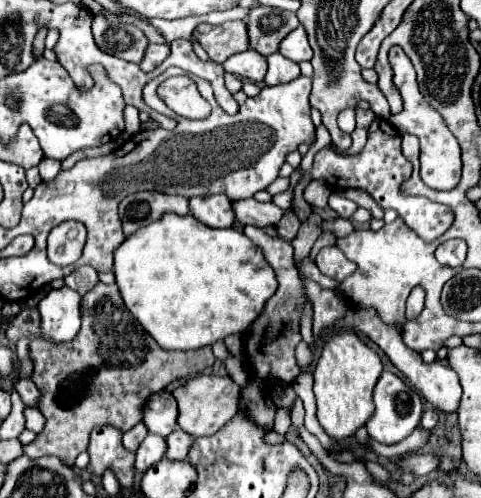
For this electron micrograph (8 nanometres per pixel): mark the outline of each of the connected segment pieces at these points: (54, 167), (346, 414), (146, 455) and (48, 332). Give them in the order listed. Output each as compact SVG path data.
M43 158L37 168L39 168L43 180L53 180L61 170L61 162L59 160L51 160L51 158Z
M341 330L331 334L315 366L315 398L317 398L317 418L325 432L335 440L347 440L355 436L355 430L367 422L373 412L371 392L375 380L383 370L379 354L369 348L355 332Z
M147 436L141 446L135 452L135 470L139 474L147 472L155 462L159 462L163 458L163 438L159 436Z
M63 286L59 290L51 290L41 302L41 334L51 338L53 342L69 342L75 338L81 326L79 314L81 296Z

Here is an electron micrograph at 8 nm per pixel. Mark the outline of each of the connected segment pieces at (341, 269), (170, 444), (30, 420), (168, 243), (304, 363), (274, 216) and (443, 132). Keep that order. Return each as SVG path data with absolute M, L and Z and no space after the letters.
M337 246L323 248L317 254L315 264L325 276L329 276L329 278L333 278L337 282L343 282L345 278L349 278L355 272L355 264L351 260L347 260L347 256Z
M175 428L175 432L171 432L167 438L167 450L165 450L165 458L169 460L185 460L187 452L193 444L193 436L187 436L187 432L183 432L181 428Z
M26 407L24 415L26 420L26 429L39 434L44 428L45 417L41 414L41 412L39 412L37 408L30 407Z
M171 212L125 238L115 250L113 272L127 310L147 328L147 332L151 332L151 336L155 336L155 340L159 340L159 344L163 344L163 348L171 350L195 350L223 340L229 334L245 332L277 288L273 268L245 234L233 228L209 228L191 214L177 216Z
M301 341L301 344L297 346L297 352L295 352L295 356L297 356L297 362L299 362L299 366L301 366L301 368L307 368L307 366L311 364L311 360L313 360L311 348L309 348L304 341Z
M255 198L233 202L233 208L235 208L235 218L241 224L251 224L257 228L275 226L285 214L285 210L277 208L273 202L263 204L263 202L257 202Z
M393 46L389 52L389 62L393 68L393 84L397 86L401 98L403 98L403 112L399 112L397 116L391 116L389 122L401 130L401 132L409 132L413 136L419 138L421 142L421 178L427 186L435 188L435 190L451 190L461 176L461 152L459 152L459 144L455 140L455 136L449 132L449 128L445 126L445 122L441 120L439 112L433 112L433 108L427 104L427 100L423 98L423 94L419 92L417 86L417 74L415 68L411 64L411 60L407 58L407 54L399 48Z

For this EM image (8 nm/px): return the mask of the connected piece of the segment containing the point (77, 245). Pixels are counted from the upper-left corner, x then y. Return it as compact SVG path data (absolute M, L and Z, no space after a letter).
M71 220L61 222L49 232L47 240L47 254L53 264L65 266L79 260L81 250L85 246L85 228L83 224Z

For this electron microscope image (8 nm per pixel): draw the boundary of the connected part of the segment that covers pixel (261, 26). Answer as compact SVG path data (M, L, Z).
M255 6L247 16L249 44L261 56L277 52L281 40L299 26L299 20L293 12L283 12L271 6Z

